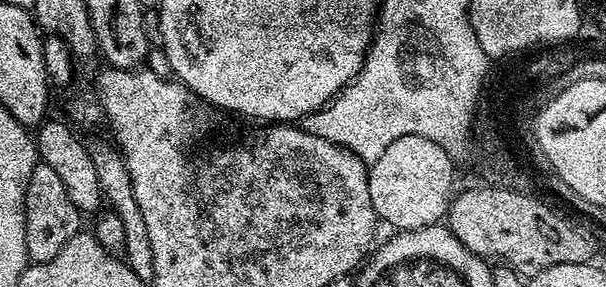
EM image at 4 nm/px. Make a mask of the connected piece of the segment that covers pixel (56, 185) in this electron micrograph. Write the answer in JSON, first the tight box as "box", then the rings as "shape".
{"box":[24,163,82,263],"shape":[[[38,163],[34,171],[30,171],[30,179],[26,183],[24,196],[24,230],[26,231],[26,251],[29,262],[46,263],[70,243],[75,233],[81,232],[82,214],[74,203],[70,203],[70,195],[66,195],[66,187],[62,179],[54,171],[54,167]]]}

